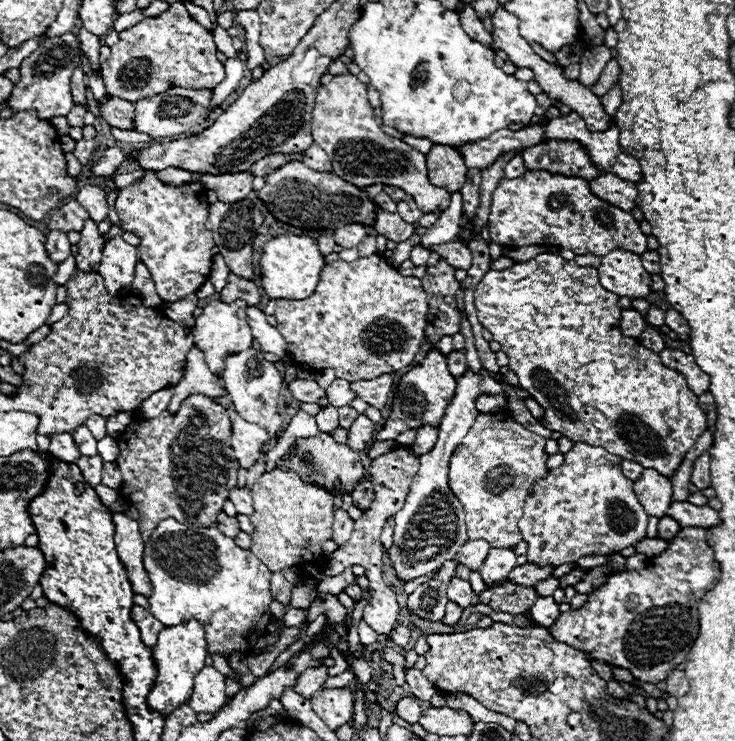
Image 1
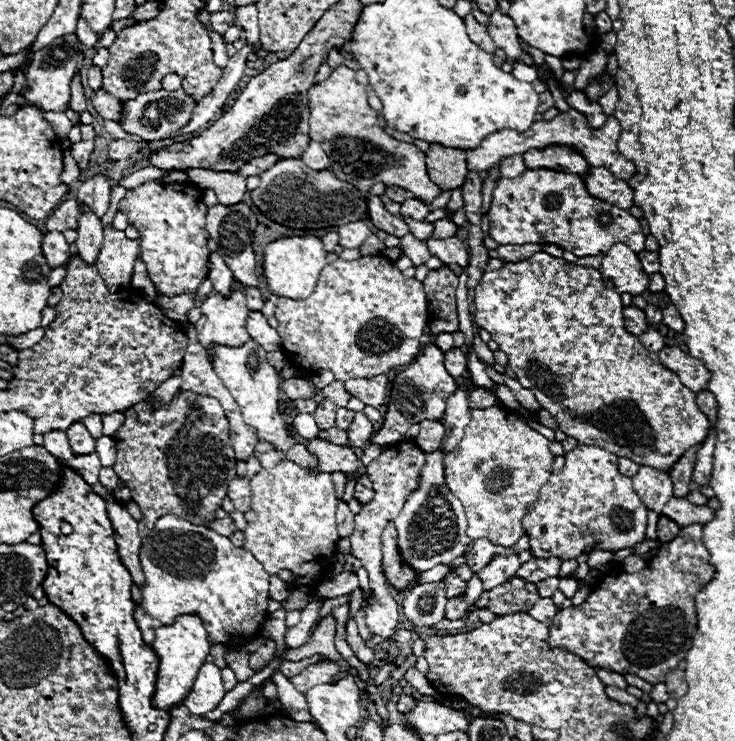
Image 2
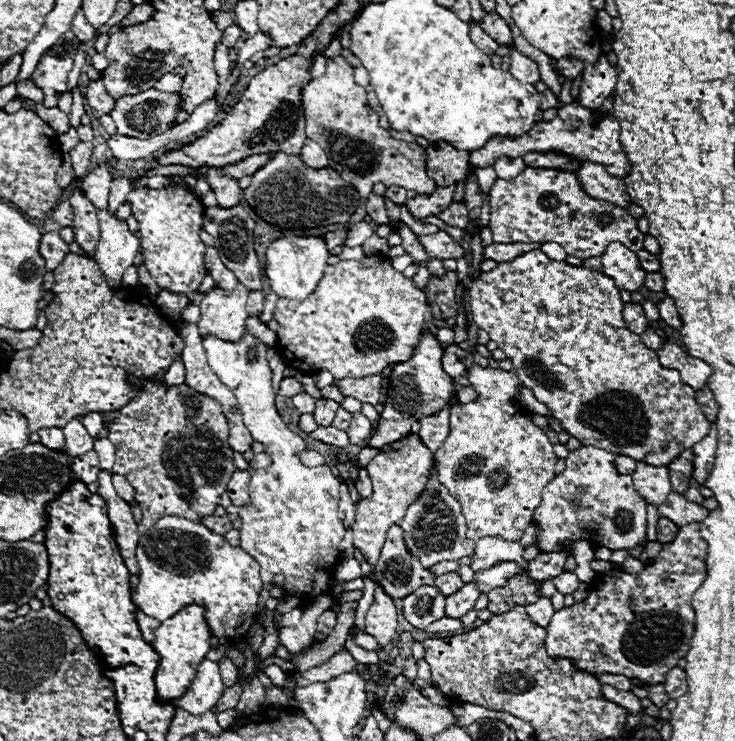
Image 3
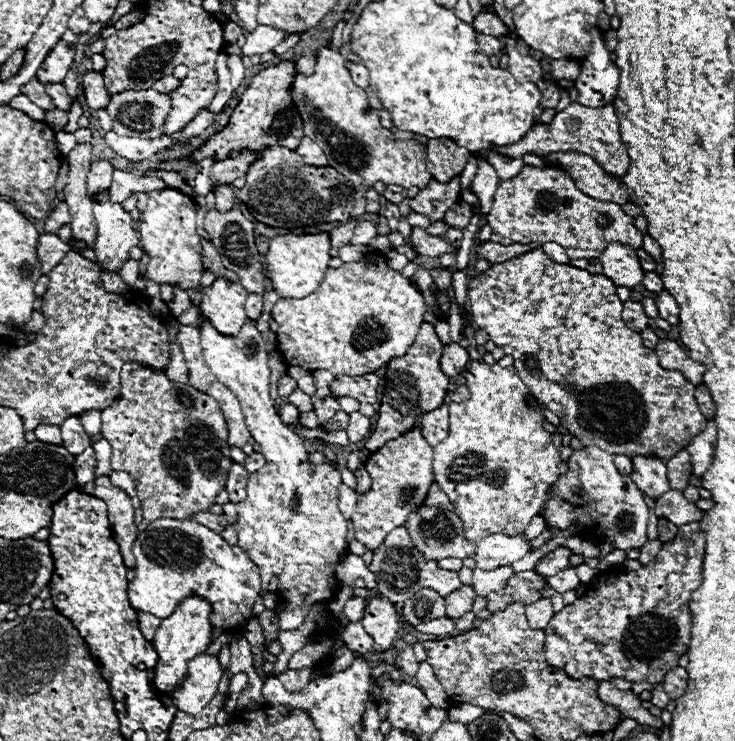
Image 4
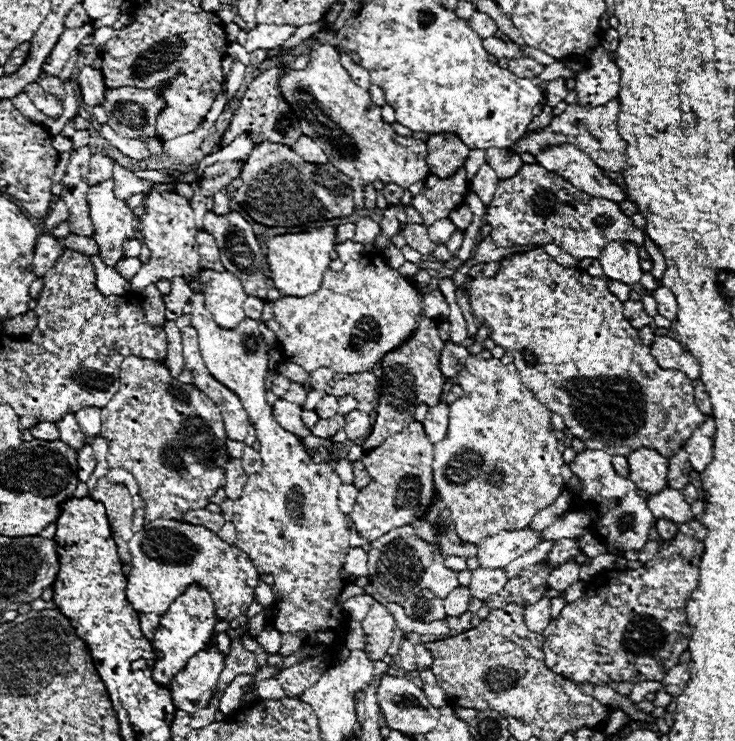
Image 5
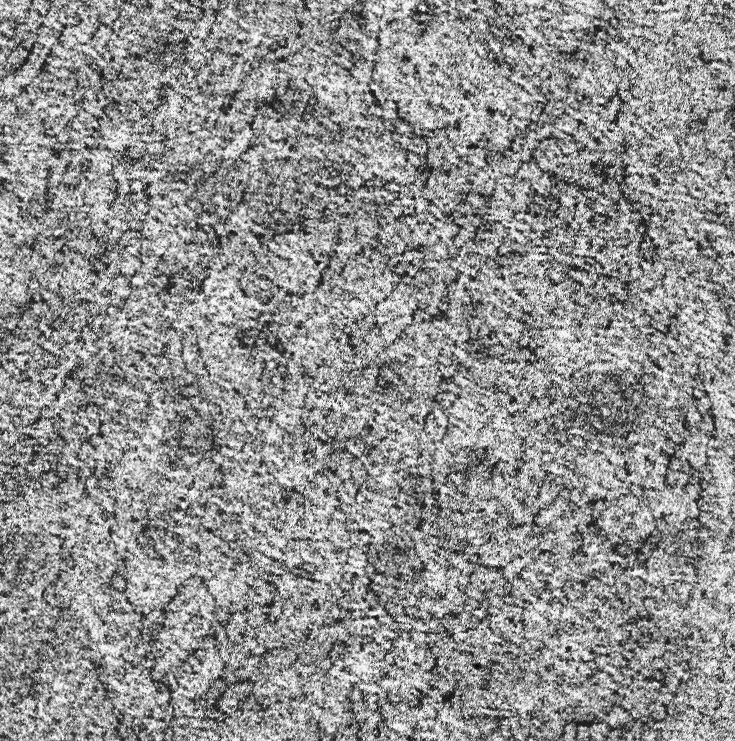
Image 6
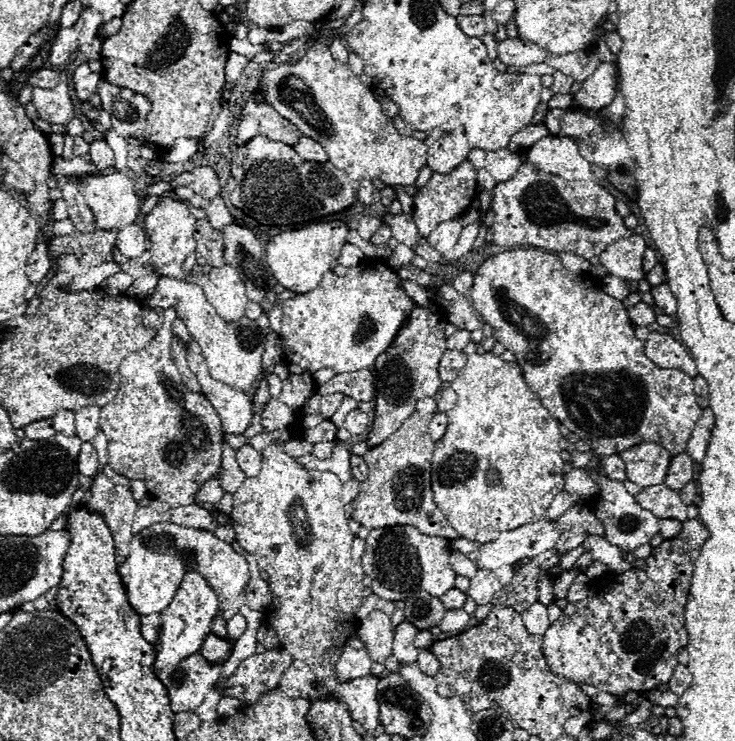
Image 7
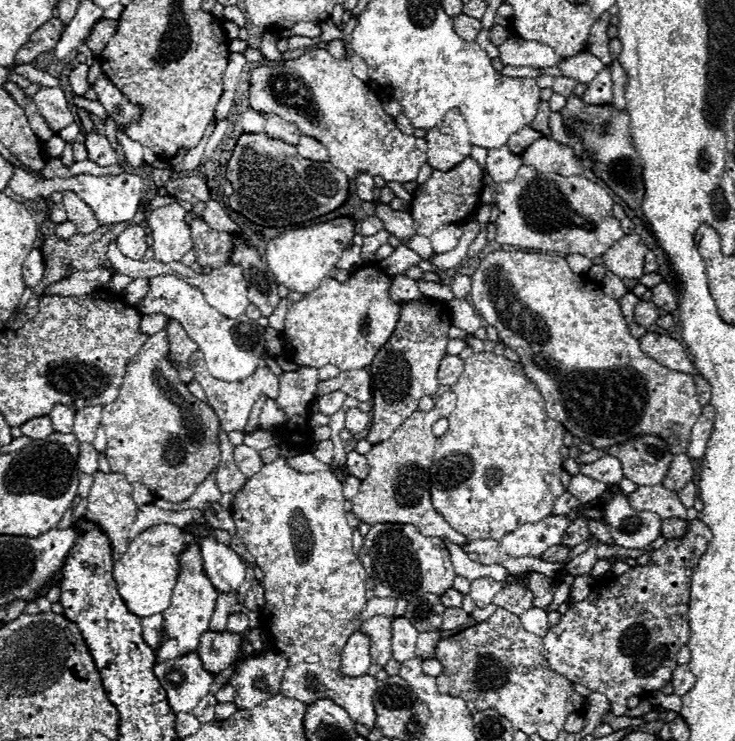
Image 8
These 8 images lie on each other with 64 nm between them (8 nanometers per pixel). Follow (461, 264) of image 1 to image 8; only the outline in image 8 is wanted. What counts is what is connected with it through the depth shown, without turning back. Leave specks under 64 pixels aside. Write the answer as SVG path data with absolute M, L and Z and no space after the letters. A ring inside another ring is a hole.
M376 202L376 210L374 212L384 222L384 230L388 230L390 234L394 234L400 242L404 242L404 240L408 240L408 238L412 238L416 234L410 212L392 210L390 206L380 204L380 202Z

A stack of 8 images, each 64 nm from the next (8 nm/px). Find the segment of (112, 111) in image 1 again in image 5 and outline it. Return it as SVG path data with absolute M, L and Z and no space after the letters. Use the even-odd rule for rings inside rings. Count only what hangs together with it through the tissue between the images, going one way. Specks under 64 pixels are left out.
M84 66L78 74L78 84L80 84L80 92L82 92L82 102L86 106L98 106L104 104L104 76L100 70L92 68L92 66Z

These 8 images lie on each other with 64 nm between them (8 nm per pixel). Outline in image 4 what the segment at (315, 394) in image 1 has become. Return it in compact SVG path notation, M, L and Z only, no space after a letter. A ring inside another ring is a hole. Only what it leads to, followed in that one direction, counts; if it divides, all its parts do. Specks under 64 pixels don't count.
M282 376L280 382L278 382L278 394L280 394L280 396L290 396L296 388L298 388L298 384L296 384L296 380L290 378L290 376Z

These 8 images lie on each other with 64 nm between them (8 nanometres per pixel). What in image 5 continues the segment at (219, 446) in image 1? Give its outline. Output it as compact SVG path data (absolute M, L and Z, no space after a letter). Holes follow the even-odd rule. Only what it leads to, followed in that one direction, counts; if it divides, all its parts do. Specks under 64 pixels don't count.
M124 358L120 366L120 390L114 394L112 402L102 408L100 436L106 440L108 446L108 466L124 468L136 478L140 486L140 496L146 502L144 524L156 518L180 520L188 510L206 508L212 494L226 482L226 430L216 402L200 392L196 386L182 384L172 378L166 364L144 358Z

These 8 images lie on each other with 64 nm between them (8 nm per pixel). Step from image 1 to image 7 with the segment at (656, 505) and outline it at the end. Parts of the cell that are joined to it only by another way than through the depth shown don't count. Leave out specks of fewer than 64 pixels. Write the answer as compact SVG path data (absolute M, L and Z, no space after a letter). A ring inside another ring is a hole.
M644 440L620 452L626 464L626 478L638 486L662 484L672 456L658 442Z

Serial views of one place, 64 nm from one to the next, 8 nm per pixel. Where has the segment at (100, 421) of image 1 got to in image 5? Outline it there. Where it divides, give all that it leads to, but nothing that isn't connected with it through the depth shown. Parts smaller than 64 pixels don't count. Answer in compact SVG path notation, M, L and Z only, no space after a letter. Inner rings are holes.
M84 408L76 412L76 420L80 422L80 428L88 436L100 434L100 410L98 408Z

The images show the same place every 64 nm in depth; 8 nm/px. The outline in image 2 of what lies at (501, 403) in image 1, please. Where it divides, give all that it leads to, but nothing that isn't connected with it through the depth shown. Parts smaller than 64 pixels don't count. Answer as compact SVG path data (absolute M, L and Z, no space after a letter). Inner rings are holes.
M472 390L472 394L470 394L470 406L472 408L490 408L498 402L500 400L496 396L492 396L490 392L486 392L486 390Z

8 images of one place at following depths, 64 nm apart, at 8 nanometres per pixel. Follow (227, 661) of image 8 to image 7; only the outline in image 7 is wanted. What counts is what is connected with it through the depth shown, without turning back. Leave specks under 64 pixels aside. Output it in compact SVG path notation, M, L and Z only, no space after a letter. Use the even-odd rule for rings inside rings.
M210 632L208 638L204 640L204 646L200 646L198 652L204 654L204 658L208 658L210 662L224 662L230 654L230 642Z

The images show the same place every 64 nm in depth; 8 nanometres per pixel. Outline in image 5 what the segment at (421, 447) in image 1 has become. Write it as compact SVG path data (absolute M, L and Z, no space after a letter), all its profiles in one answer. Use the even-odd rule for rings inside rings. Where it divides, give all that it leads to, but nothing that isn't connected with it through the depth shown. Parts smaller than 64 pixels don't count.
M440 402L436 408L430 408L426 418L422 420L422 426L432 444L440 442L448 430L448 404Z

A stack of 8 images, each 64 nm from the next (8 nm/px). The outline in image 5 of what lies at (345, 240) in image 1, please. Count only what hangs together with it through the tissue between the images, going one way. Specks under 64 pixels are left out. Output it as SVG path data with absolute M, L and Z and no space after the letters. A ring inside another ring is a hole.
M360 218L356 222L356 234L354 234L354 242L360 242L360 244L368 244L372 242L376 236L380 234L380 226L378 222L370 220L370 218Z

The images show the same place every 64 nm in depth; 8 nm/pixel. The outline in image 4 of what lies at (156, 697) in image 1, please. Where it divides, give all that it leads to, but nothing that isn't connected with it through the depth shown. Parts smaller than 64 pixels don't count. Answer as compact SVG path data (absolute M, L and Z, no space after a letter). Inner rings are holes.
M192 596L192 598L186 598L174 610L174 614L164 618L162 624L158 626L152 646L158 652L158 664L154 670L154 684L160 692L166 692L166 694L176 692L188 676L188 662L208 650L208 646L212 642L212 624L208 620L210 612L212 610L210 610L208 600Z

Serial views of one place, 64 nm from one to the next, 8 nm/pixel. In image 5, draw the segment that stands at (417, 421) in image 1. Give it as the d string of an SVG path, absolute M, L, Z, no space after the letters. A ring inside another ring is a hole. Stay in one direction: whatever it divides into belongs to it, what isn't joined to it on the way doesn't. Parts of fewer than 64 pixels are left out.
M420 316L420 324L416 328L416 334L400 346L400 350L394 350L392 354L384 356L380 362L380 386L378 386L378 408L376 408L376 422L364 440L364 448L372 450L380 446L388 436L402 432L412 420L414 410L418 404L436 406L440 402L442 386L446 382L444 374L440 372L440 352L444 348L444 342L438 336L436 320L428 316Z

